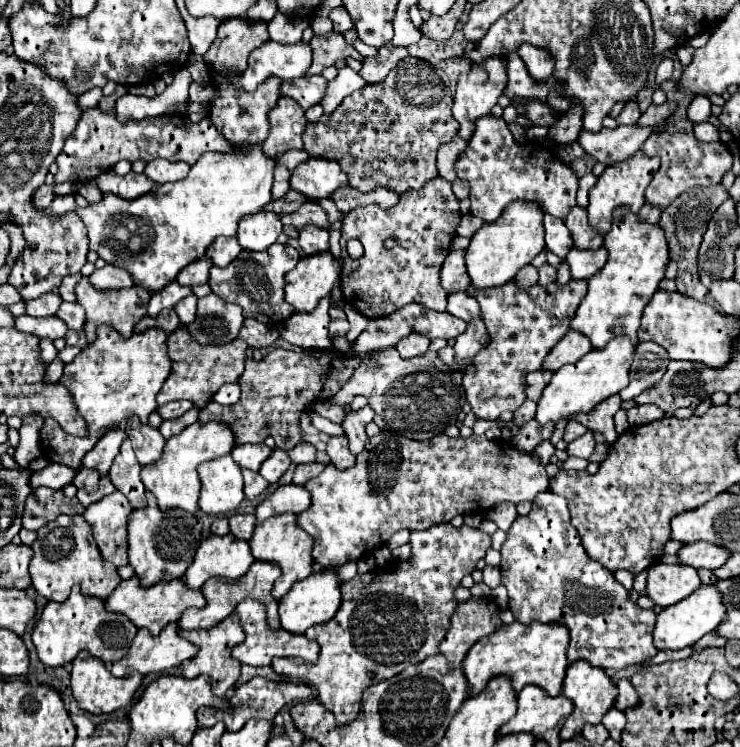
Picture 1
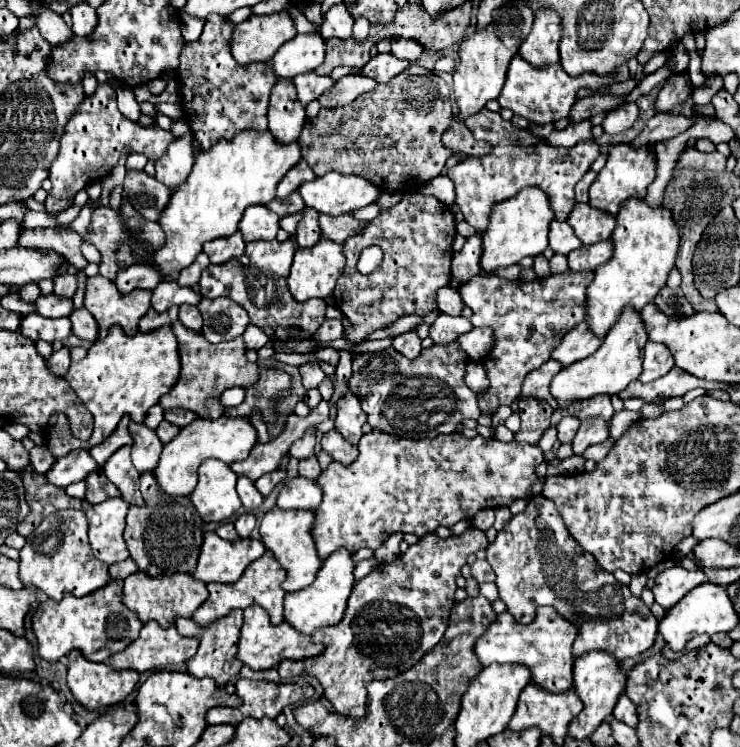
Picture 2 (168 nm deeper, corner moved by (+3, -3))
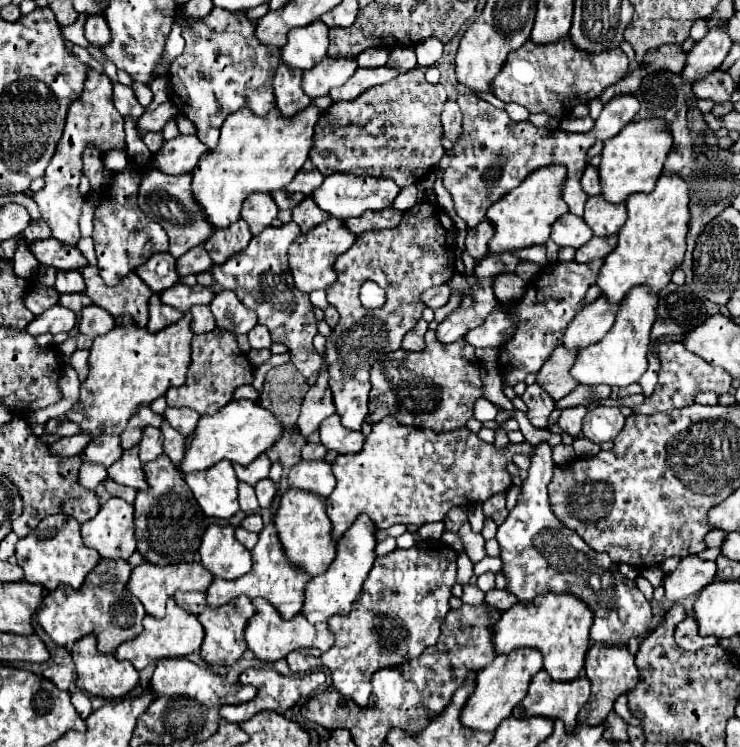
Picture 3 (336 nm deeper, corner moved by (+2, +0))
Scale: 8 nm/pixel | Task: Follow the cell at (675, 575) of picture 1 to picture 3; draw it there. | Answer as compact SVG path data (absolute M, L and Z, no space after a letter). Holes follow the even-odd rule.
M686 556L678 564L678 568L664 576L664 588L666 598L672 602L680 602L686 596L698 594L702 588L706 588L716 578L716 562L702 560L698 556Z

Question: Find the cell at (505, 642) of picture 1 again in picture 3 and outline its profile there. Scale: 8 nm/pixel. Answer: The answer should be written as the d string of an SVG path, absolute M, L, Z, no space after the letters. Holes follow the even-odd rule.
M544 594L534 598L534 602L518 602L510 610L502 612L502 618L494 626L494 642L496 654L508 654L520 646L538 648L544 656L544 670L558 682L574 680L582 674L586 650L590 648L590 622L594 622L594 614L590 614L590 606L582 602L582 598L574 598L574 594Z

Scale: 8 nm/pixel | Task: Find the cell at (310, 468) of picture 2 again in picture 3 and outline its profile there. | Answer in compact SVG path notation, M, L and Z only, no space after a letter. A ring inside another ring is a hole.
M306 444L304 448L302 448L302 458L304 460L320 460L320 458L324 458L326 456L326 452L328 452L328 448L324 446L324 444Z

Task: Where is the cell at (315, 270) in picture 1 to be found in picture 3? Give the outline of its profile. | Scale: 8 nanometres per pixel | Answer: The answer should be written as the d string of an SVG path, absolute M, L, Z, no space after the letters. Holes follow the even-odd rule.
M330 218L322 226L316 226L314 230L310 230L310 234L300 234L290 244L288 266L290 266L290 272L294 276L294 282L296 282L298 290L302 290L302 292L324 290L324 288L328 288L336 280L334 260L342 252L346 252L354 244L354 240L356 240L356 234L350 234L350 230L346 230L346 226L342 226L342 222L344 220Z

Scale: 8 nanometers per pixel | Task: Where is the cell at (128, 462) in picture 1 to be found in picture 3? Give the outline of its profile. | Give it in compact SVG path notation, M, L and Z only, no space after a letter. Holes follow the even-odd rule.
M138 446L124 450L122 458L108 468L108 476L122 486L146 490L148 484L146 484L146 476L144 476L144 470L142 470L142 462L138 460Z

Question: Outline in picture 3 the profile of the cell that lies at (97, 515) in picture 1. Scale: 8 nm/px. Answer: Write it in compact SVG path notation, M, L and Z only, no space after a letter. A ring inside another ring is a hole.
M110 498L102 504L96 518L82 524L84 544L96 548L102 558L122 558L136 550L134 542L134 506L122 498Z

